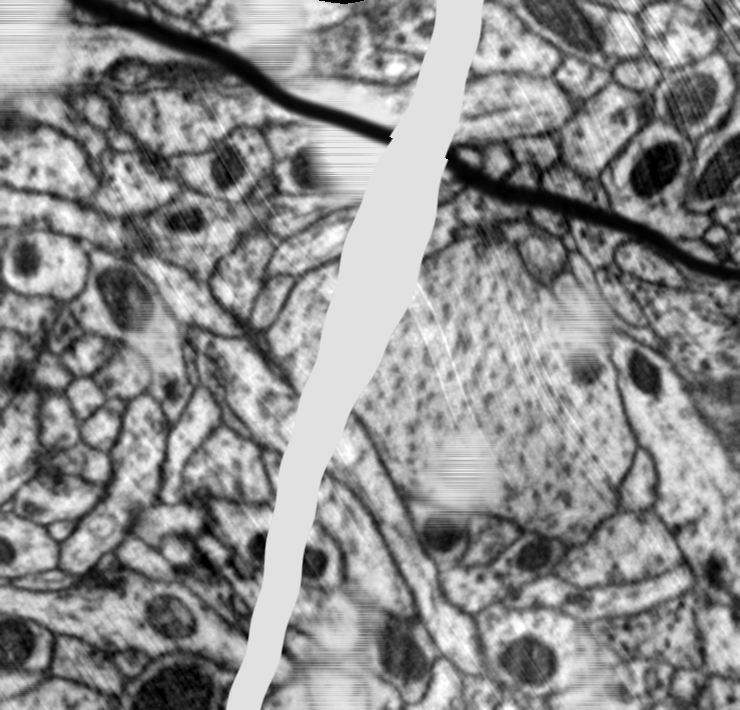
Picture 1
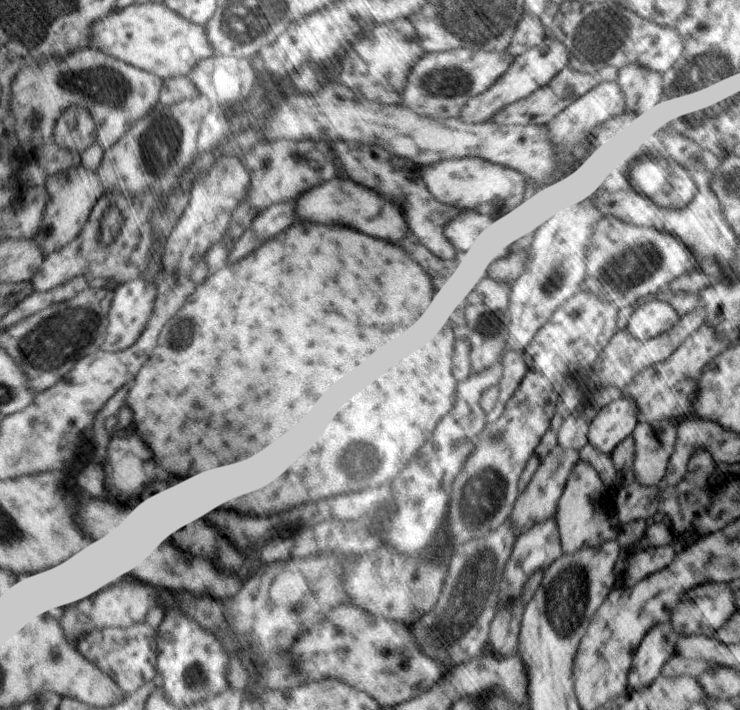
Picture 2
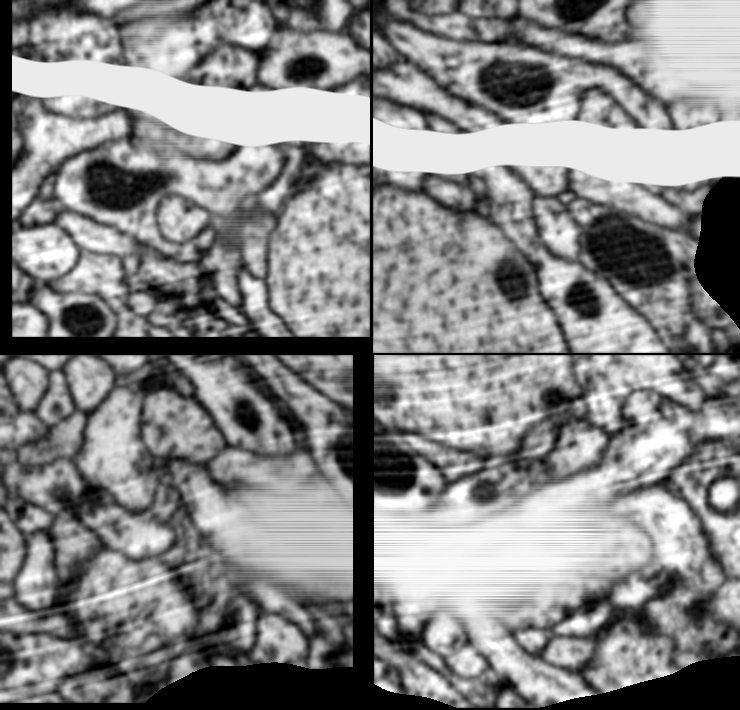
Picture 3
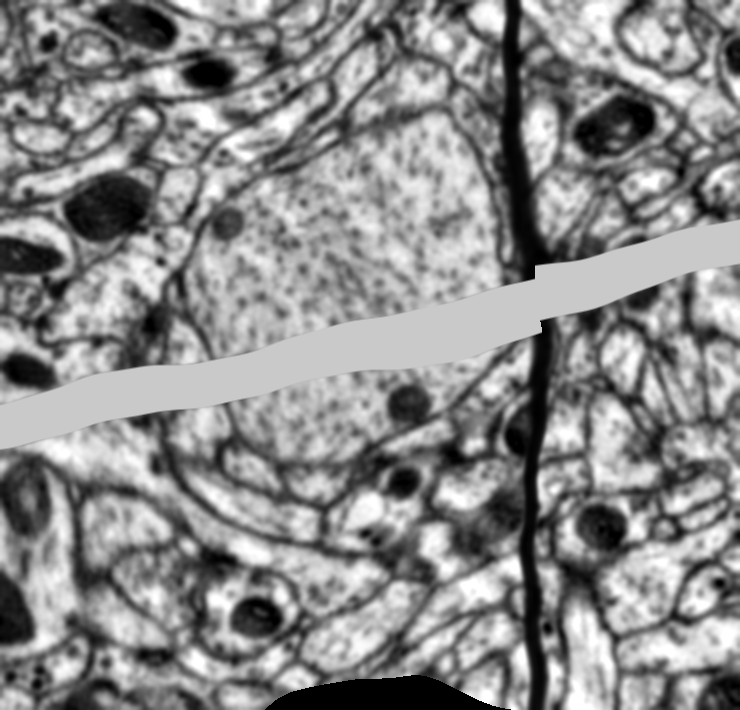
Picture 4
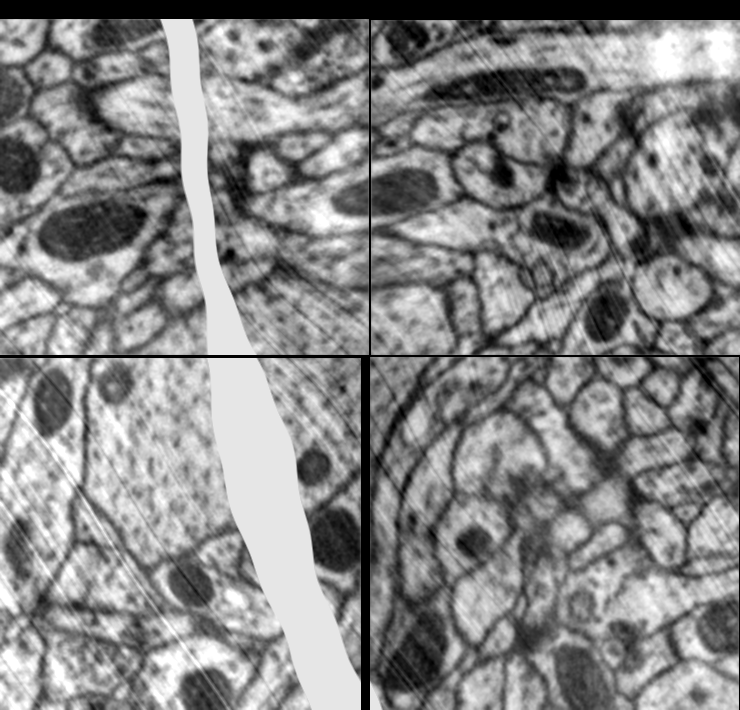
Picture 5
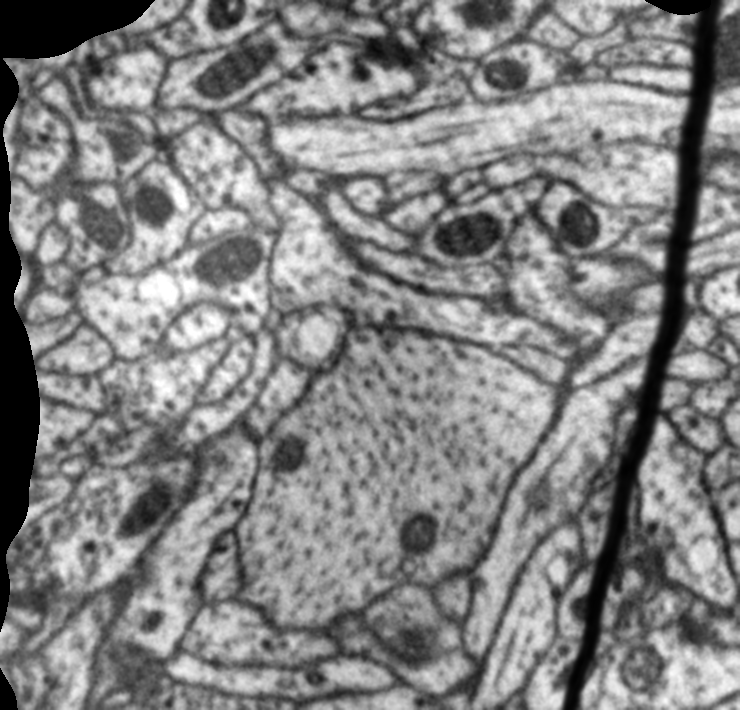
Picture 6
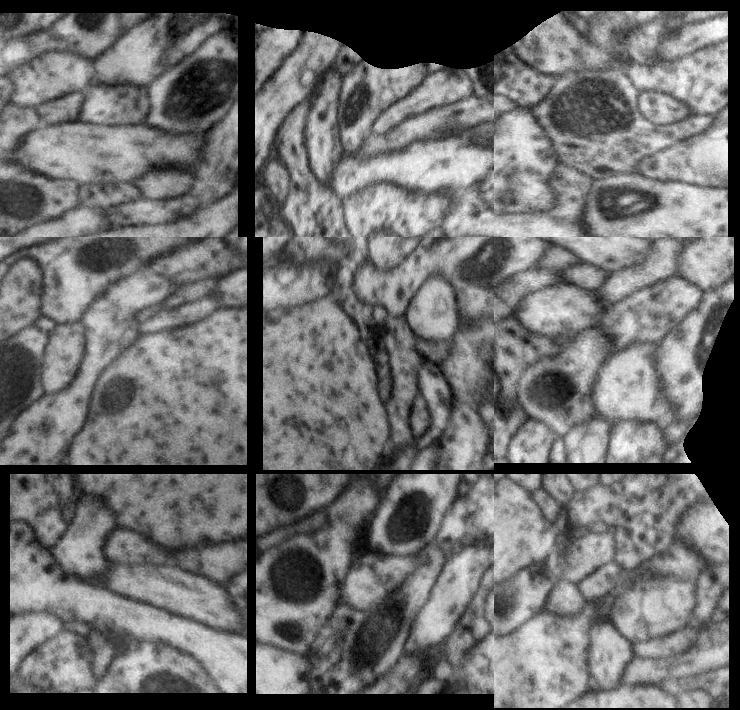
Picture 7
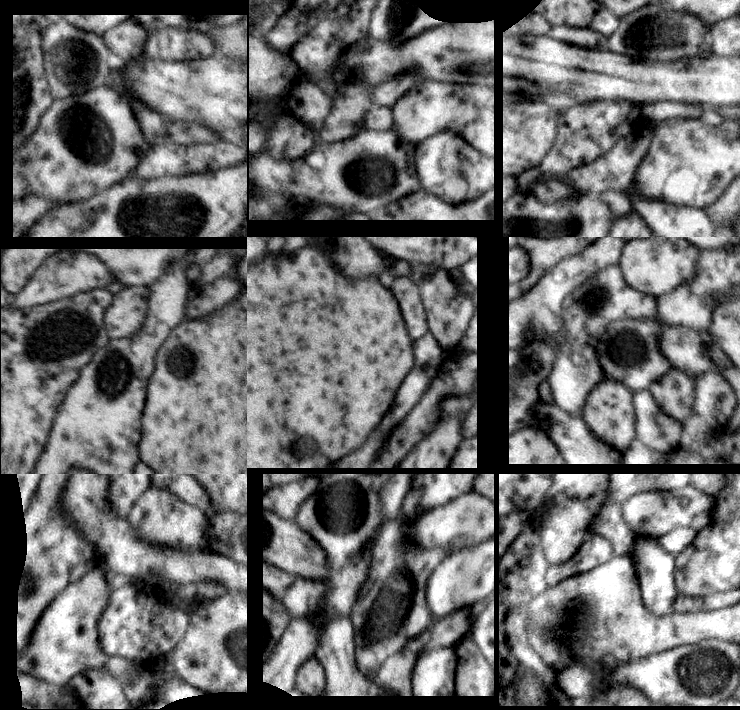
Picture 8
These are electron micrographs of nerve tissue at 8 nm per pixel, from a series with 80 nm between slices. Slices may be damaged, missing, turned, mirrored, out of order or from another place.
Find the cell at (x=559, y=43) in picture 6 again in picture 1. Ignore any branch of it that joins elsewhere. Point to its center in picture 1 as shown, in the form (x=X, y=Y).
(x=227, y=6)

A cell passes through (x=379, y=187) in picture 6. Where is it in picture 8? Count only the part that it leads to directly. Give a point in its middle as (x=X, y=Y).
(x=293, y=138)

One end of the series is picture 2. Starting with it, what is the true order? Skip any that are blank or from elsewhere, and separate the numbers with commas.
2, 4, 7, 3, 8, 5, 1, 6

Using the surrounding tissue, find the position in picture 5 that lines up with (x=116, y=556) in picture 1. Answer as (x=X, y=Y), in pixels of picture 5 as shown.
(x=628, y=544)

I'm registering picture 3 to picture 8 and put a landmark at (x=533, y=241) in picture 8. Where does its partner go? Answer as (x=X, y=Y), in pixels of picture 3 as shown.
(x=151, y=203)

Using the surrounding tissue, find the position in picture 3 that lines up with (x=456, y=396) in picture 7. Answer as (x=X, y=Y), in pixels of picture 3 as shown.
(x=191, y=291)

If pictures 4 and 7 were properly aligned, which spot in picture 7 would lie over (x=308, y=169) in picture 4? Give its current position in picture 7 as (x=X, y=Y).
(x=195, y=326)

